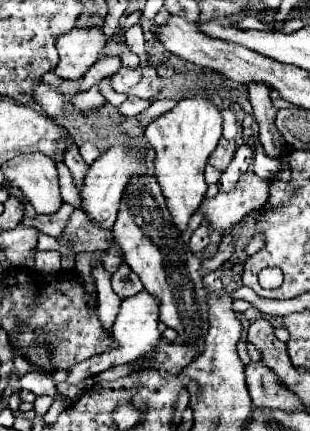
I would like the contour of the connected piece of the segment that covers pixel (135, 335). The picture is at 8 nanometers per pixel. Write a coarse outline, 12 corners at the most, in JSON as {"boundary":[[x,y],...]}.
{"boundary":[[147,291],[123,299],[113,343],[71,367],[67,383],[155,351],[159,303]]}

